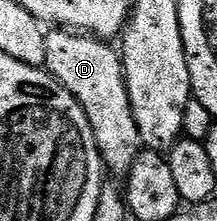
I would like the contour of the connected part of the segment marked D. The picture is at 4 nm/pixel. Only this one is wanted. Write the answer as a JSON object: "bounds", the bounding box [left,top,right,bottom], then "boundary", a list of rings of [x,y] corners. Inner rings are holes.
{"bounds":[43,31,142,174],"boundary":[[[52,31],[45,36],[44,42],[46,43],[46,59],[43,68],[47,69],[56,81],[60,81],[62,87],[66,87],[66,91],[70,91],[70,95],[74,95],[74,99],[82,107],[82,111],[94,131],[94,139],[105,170],[109,174],[128,174],[137,157],[140,156],[142,146],[138,123],[134,119],[134,111],[130,107],[130,95],[124,78],[124,62],[121,54],[117,50],[115,53],[108,46],[111,44],[79,31]]]}

